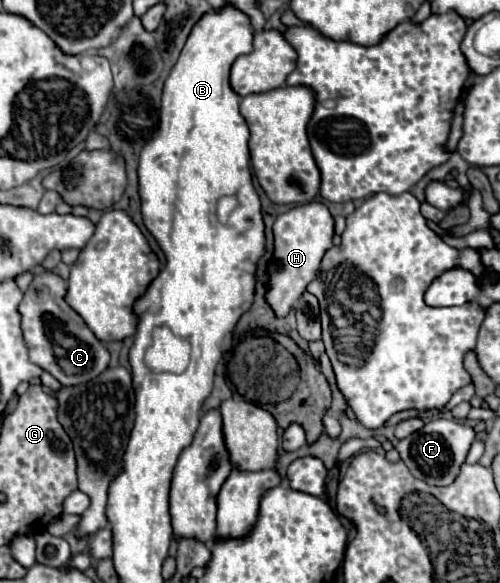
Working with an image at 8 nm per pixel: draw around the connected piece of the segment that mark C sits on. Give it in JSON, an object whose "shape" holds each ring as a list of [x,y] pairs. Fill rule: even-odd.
{"shape":[[[53,272],[37,274],[23,294],[19,312],[25,344],[29,348],[29,360],[49,372],[63,386],[75,386],[97,378],[109,366],[111,354],[87,328],[83,318],[71,306],[67,306],[65,292],[67,282],[61,276]]]}

